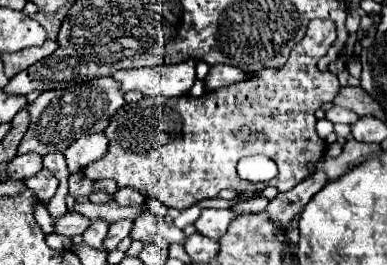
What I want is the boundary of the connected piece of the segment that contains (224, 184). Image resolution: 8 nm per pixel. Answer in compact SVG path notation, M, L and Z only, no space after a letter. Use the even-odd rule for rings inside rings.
M312 19L304 39L280 69L264 69L254 73L252 81L210 91L198 99L144 97L138 103L124 105L104 129L110 141L106 155L84 167L84 175L92 181L114 179L118 187L132 187L148 199L158 199L166 207L180 211L202 199L218 197L222 189L248 193L274 185L280 193L290 191L324 157L326 143L316 133L314 113L336 97L340 85L336 75L318 71L316 63L334 41L336 23ZM246 155L270 157L278 165L278 175L270 183L242 181L236 173L236 163Z

